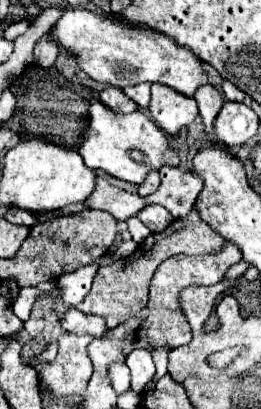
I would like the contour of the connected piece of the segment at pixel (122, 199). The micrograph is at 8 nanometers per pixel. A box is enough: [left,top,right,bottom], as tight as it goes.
[88,177,146,221]

